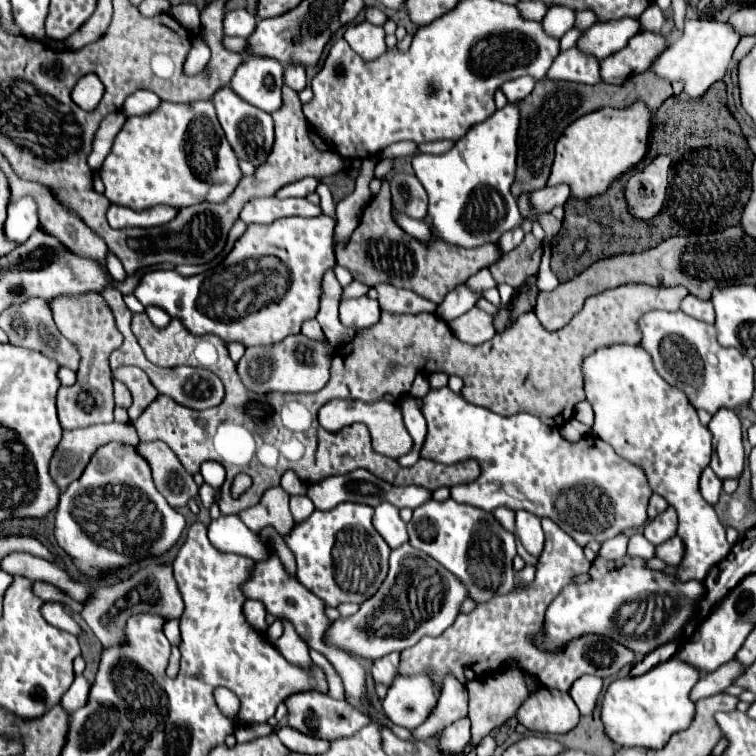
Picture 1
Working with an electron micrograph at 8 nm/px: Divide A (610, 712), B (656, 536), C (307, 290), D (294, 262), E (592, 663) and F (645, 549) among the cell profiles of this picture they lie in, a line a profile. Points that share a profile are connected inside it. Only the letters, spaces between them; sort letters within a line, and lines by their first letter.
A
B
C D
E
F

